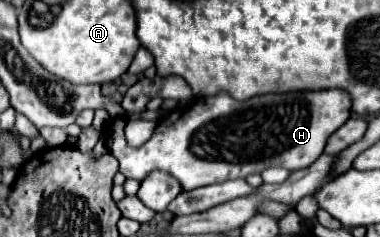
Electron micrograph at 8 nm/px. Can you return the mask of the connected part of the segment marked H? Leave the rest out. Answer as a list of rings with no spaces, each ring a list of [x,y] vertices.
[[[333,89],[333,91],[305,91],[305,93],[285,93],[285,95],[261,95],[253,97],[249,101],[235,101],[227,93],[219,93],[215,97],[197,99],[187,111],[175,109],[171,113],[165,113],[153,137],[141,145],[139,149],[133,149],[127,145],[123,127],[127,124],[127,118],[118,117],[107,129],[113,145],[111,153],[119,161],[119,171],[125,177],[141,181],[149,171],[161,169],[177,177],[184,191],[191,191],[199,187],[233,179],[233,175],[251,175],[253,171],[265,171],[267,167],[285,167],[289,171],[299,171],[323,153],[323,147],[331,133],[335,133],[347,119],[351,117],[351,99],[345,91]]]

